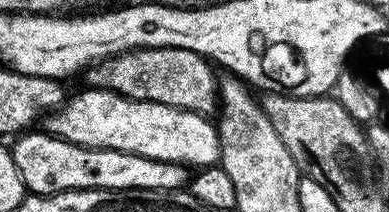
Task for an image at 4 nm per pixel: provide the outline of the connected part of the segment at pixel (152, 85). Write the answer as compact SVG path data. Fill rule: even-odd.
M130 49L127 53L118 53L115 57L91 65L85 76L88 86L108 89L138 101L165 103L190 113L211 115L216 112L219 104L217 73L212 62L188 49Z

